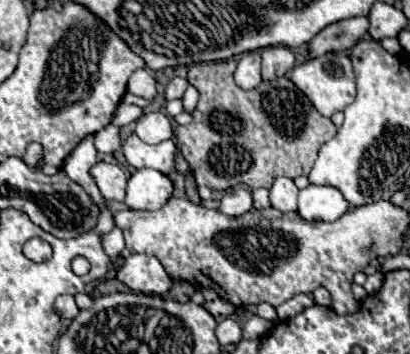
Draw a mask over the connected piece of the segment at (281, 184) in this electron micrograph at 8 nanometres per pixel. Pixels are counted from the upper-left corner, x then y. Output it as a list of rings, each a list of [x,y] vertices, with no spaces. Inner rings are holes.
[[[277,177],[277,181],[269,189],[271,207],[275,207],[275,209],[279,209],[283,213],[295,211],[297,209],[297,193],[299,193],[299,189],[295,187],[295,183],[291,179]]]

